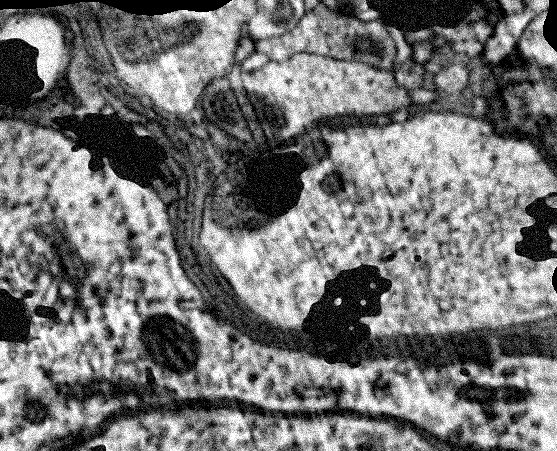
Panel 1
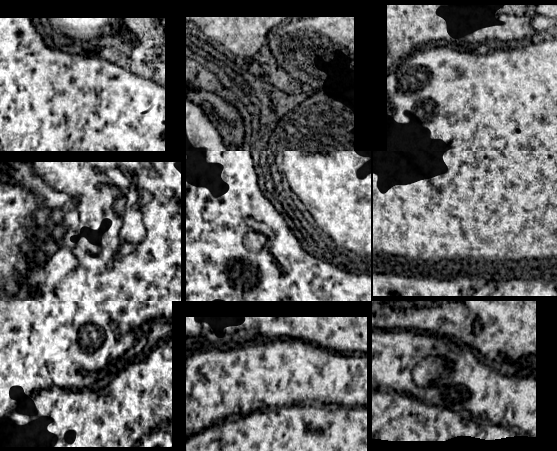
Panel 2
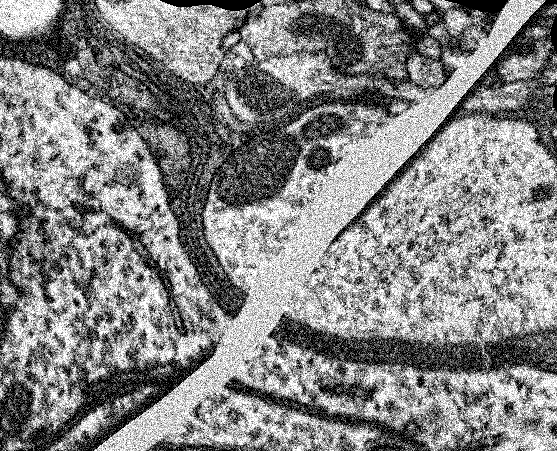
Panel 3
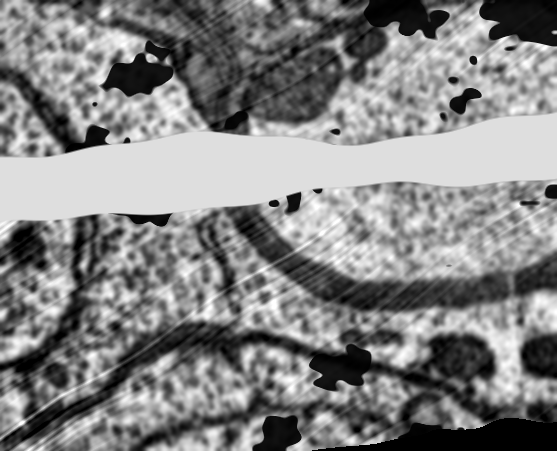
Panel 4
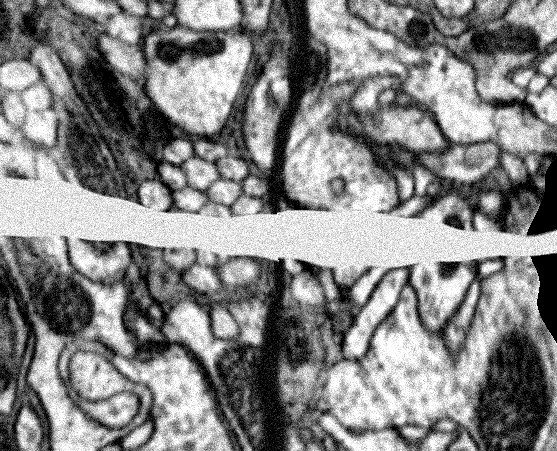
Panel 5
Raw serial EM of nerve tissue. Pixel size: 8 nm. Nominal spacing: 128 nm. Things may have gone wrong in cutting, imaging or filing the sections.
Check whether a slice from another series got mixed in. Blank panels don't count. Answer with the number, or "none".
5

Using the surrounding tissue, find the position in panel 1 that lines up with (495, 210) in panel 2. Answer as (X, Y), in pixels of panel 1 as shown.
(424, 284)

